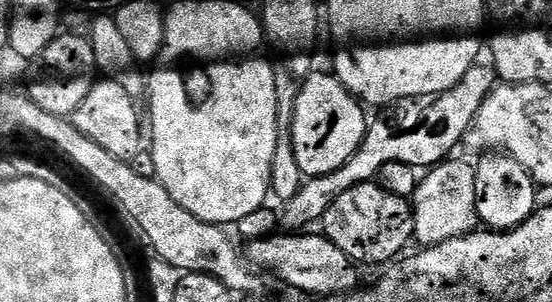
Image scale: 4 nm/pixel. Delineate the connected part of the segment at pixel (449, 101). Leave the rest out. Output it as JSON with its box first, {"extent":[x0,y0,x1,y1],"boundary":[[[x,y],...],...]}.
{"extent":[287,64,497,228],"boundary":[[[476,64],[455,87],[438,95],[434,101],[407,100],[396,105],[392,109],[395,111],[388,118],[370,123],[368,132],[359,145],[359,151],[341,169],[325,175],[324,178],[307,178],[304,181],[304,186],[292,196],[291,203],[287,206],[288,220],[296,222],[299,225],[296,227],[299,228],[310,227],[307,226],[310,222],[318,223],[339,197],[349,195],[350,189],[361,182],[372,181],[378,170],[386,168],[387,162],[400,162],[403,166],[423,166],[422,168],[439,165],[456,153],[455,145],[466,136],[471,125],[476,125],[479,109],[496,85],[497,75],[494,69],[490,65]]]}

